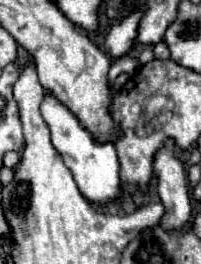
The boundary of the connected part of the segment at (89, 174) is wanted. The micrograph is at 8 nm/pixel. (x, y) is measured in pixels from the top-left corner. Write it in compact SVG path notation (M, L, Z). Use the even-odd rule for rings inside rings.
M48 94L48 96L44 98L44 102L42 102L40 108L42 108L42 116L44 116L44 120L46 120L46 124L48 124L50 132L52 132L52 144L54 144L54 148L62 154L64 164L66 164L66 168L72 172L74 182L78 184L82 196L84 196L86 200L90 200L92 204L98 204L98 206L106 206L108 202L114 202L114 200L122 198L120 164L118 164L118 158L116 158L116 150L114 150L114 146L112 146L112 144L96 144L94 138L90 136L90 132L86 132L86 130L78 124L78 118L76 118L76 116L64 106L64 104L60 104L58 100L54 100L52 94Z

